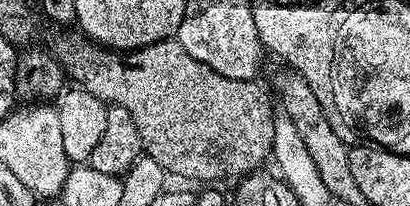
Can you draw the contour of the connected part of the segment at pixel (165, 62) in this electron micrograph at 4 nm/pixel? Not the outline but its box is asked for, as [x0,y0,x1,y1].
[54,28,277,184]

